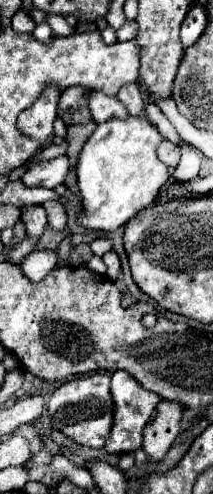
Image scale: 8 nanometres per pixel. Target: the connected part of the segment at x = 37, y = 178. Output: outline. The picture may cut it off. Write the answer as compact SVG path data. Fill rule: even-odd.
M57 157L53 161L43 161L33 165L23 177L23 185L25 187L47 187L47 189L55 189L57 185L61 185L65 181L69 163L67 157Z

